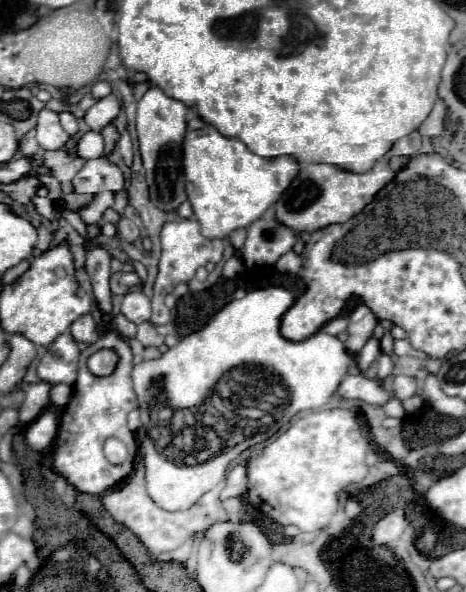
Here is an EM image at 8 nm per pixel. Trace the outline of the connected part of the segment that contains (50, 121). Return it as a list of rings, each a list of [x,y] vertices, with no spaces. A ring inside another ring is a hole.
[[[43,108],[39,112],[39,118],[37,118],[37,142],[41,144],[41,148],[45,150],[59,150],[67,144],[69,140],[69,134],[61,128],[59,124],[59,116],[57,112],[49,110],[49,108]]]

